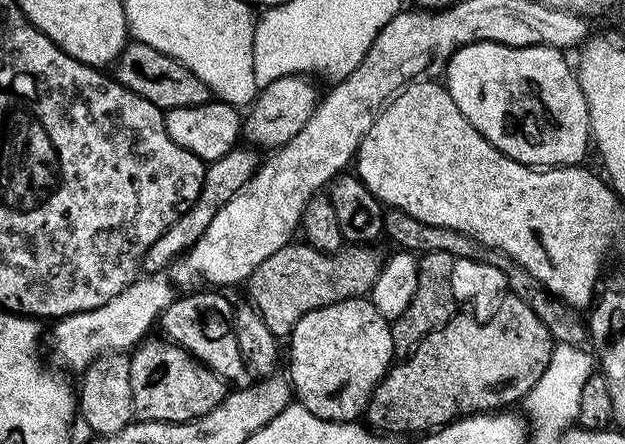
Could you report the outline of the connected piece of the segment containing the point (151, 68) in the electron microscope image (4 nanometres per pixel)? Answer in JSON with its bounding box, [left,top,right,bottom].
[114,41,213,111]

